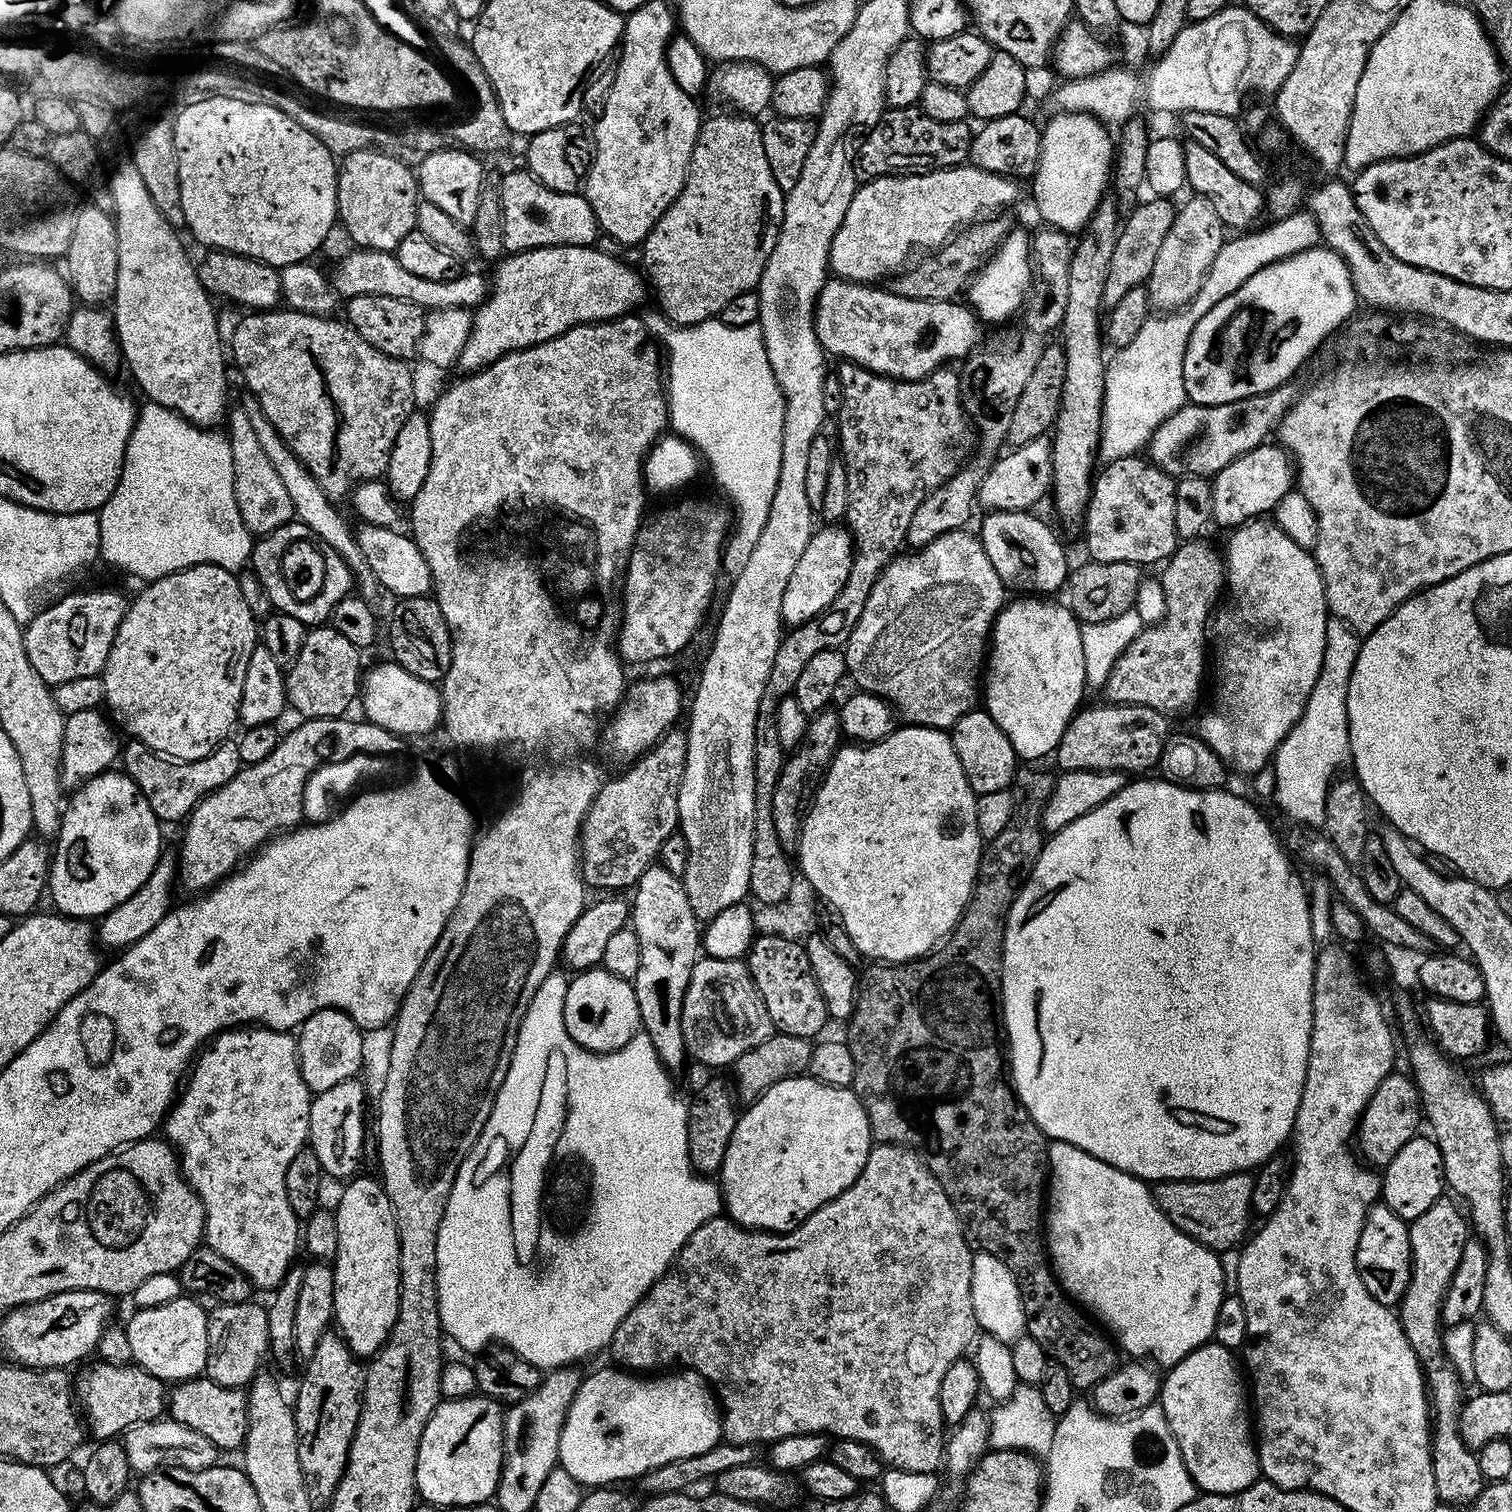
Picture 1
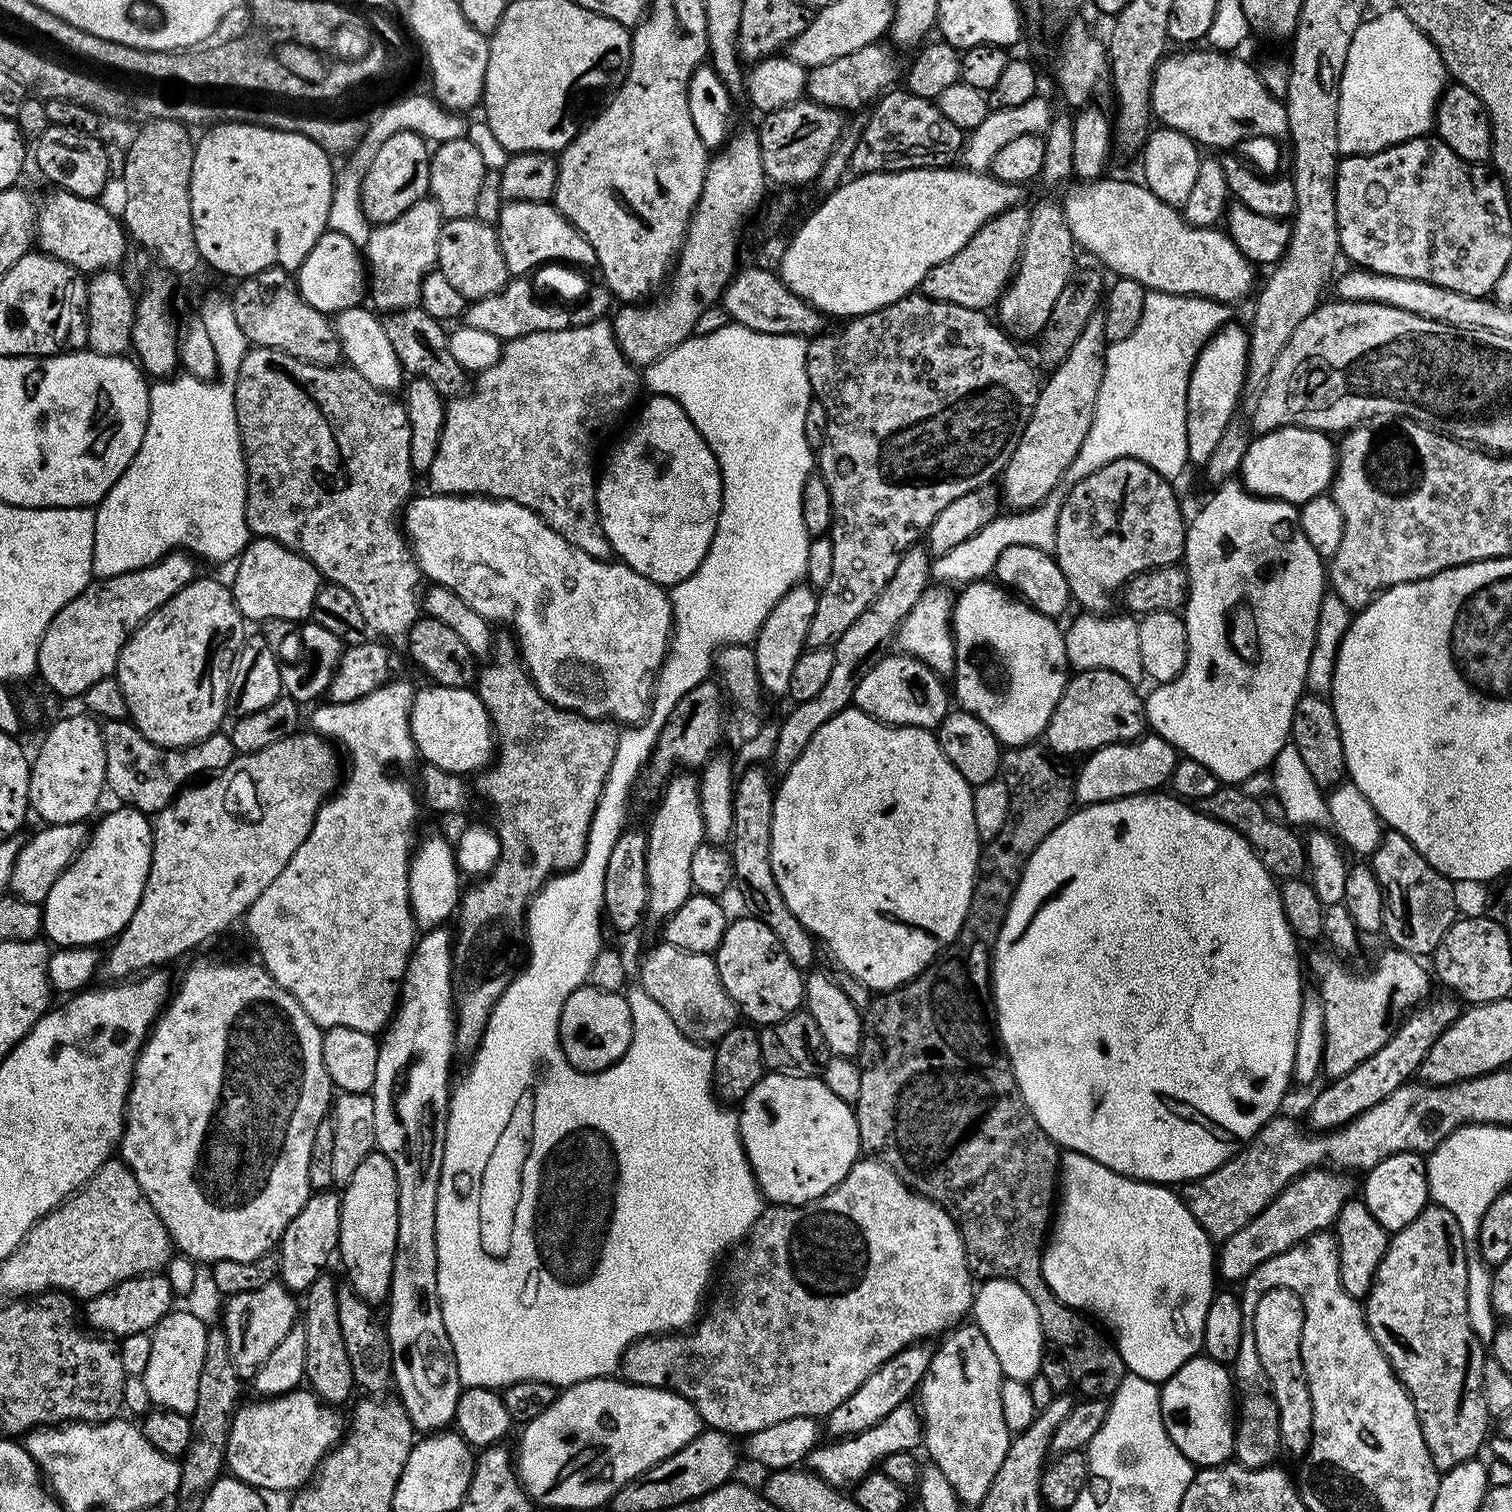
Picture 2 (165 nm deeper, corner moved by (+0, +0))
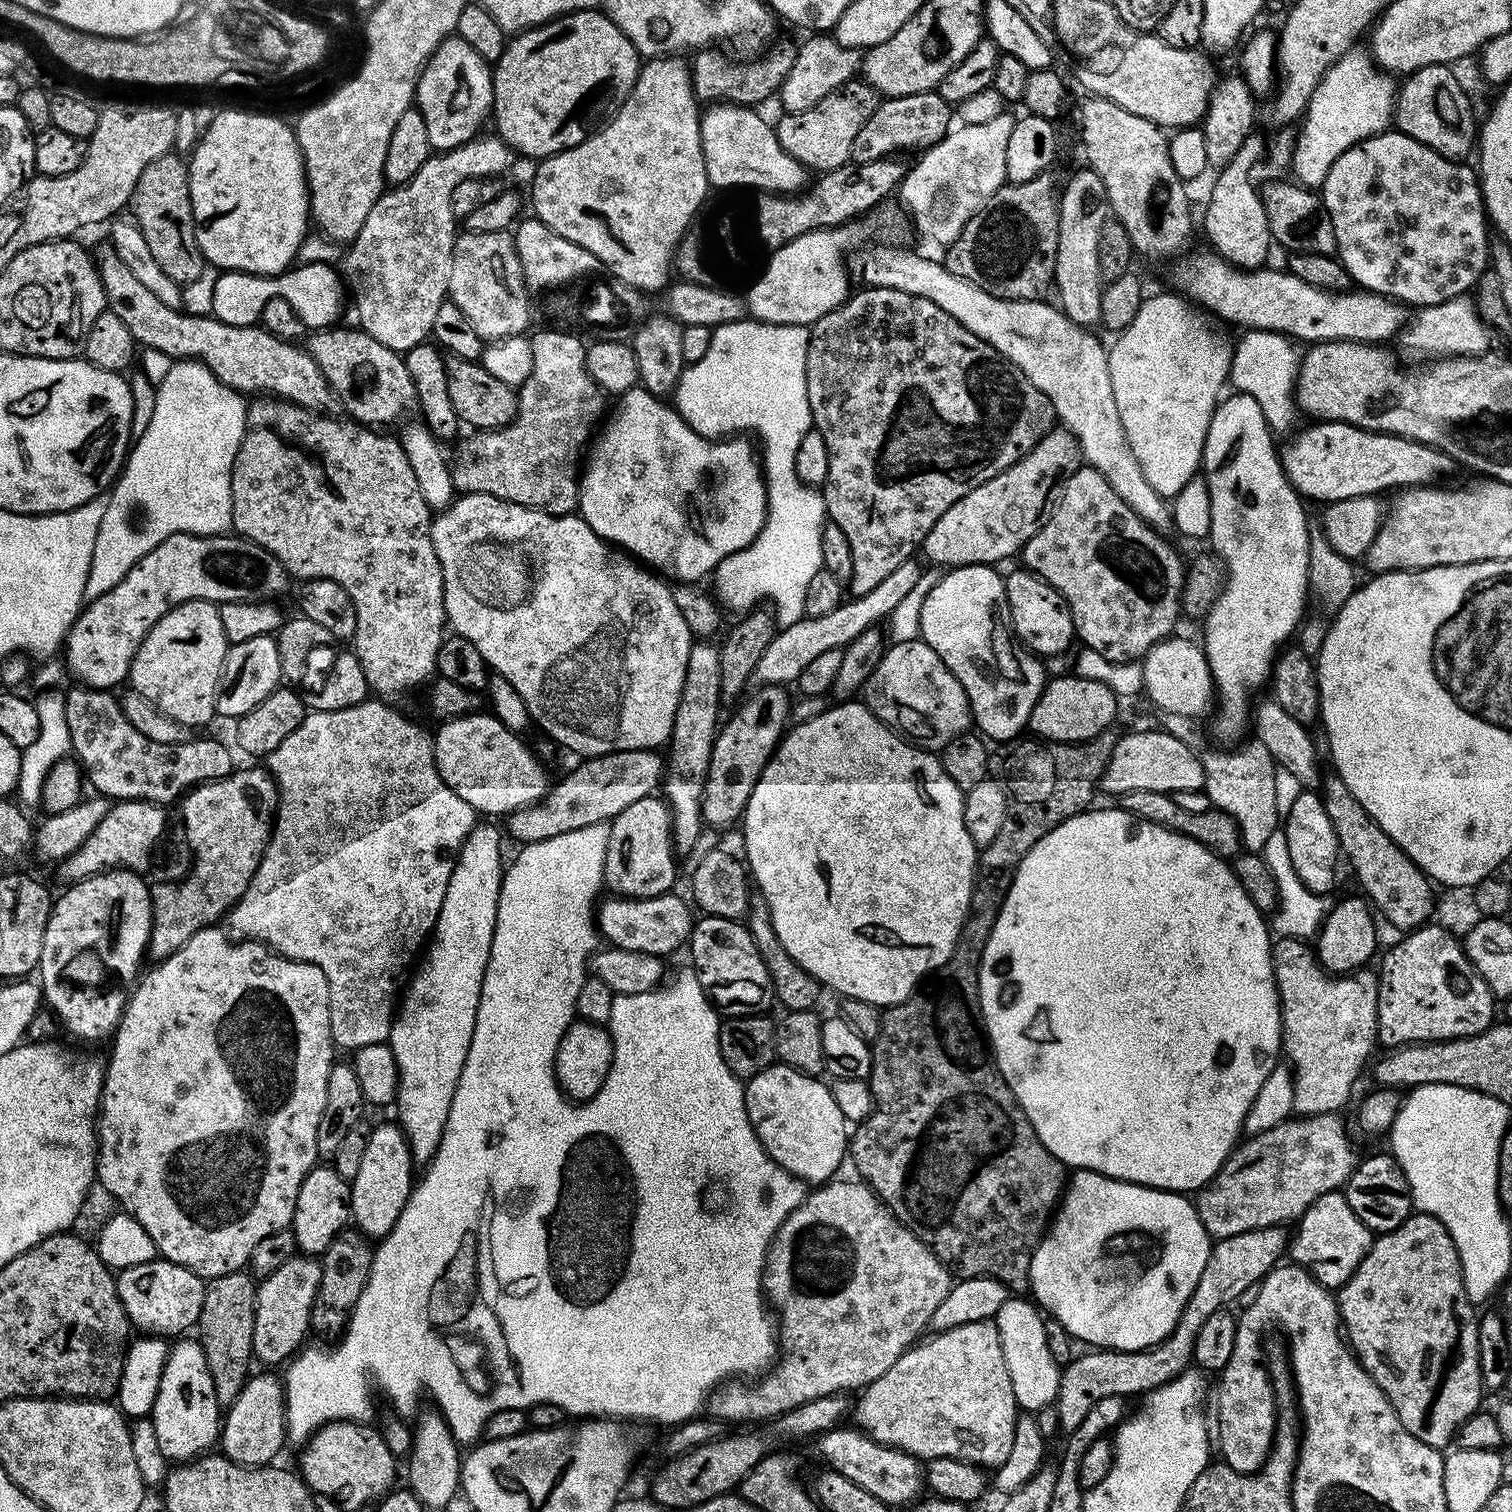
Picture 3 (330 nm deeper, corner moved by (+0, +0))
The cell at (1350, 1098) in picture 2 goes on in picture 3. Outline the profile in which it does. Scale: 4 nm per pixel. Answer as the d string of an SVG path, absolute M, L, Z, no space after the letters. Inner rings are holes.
M1429 922L1423 928L1413 928L1411 932L1401 935L1401 940L1389 950L1384 956L1384 961L1378 967L1378 1018L1376 1019L1376 1034L1381 1045L1385 1049L1391 1050L1399 1048L1406 1044L1428 1044L1431 1040L1457 1040L1463 1036L1477 1036L1479 1032L1484 1032L1492 1027L1494 1017L1492 1015L1498 1012L1498 1004L1494 999L1490 986L1486 986L1484 979L1478 975L1471 964L1468 962L1468 956L1464 953L1463 943L1456 936L1441 928L1436 922Z

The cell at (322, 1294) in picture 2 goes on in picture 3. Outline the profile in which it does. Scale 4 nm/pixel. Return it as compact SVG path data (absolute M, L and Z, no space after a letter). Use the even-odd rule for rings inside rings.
M345 1227L334 1242L324 1252L320 1260L322 1282L318 1282L318 1290L312 1307L311 1331L320 1336L336 1338L347 1328L354 1306L358 1298L362 1298L362 1290L370 1278L372 1269L373 1245L355 1227Z

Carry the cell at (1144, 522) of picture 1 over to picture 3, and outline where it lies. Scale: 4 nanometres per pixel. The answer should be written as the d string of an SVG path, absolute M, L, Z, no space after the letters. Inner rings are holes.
M1081 466L1075 474L1064 484L1064 491L1060 494L1060 499L1056 501L1056 507L1048 521L1038 530L1038 534L1034 534L1034 538L1030 538L1024 543L1022 549L1022 557L1024 556L1023 567L1027 571L1033 572L1034 575L1042 577L1050 586L1054 586L1054 590L1058 590L1058 594L1062 594L1062 598L1066 602L1066 606L1072 615L1072 621L1076 627L1076 636L1080 640L1084 648L1097 651L1102 654L1103 658L1109 660L1110 663L1130 663L1132 661L1143 661L1144 656L1154 645L1160 640L1167 640L1169 636L1177 631L1176 619L1181 619L1182 609L1180 606L1180 595L1184 589L1184 570L1185 561L1180 561L1178 553L1172 549L1172 544L1155 528L1151 528L1144 519L1134 510L1130 510L1130 506L1126 506L1126 502L1122 502L1122 498L1118 498L1118 494L1114 494L1114 490L1106 482L1106 478L1102 478L1102 474L1098 474L1096 468Z

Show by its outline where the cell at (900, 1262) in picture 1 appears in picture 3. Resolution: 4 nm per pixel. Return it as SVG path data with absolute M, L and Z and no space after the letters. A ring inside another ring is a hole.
M840 1179L825 1182L805 1195L804 1201L790 1213L786 1222L782 1222L782 1226L776 1232L776 1237L772 1240L772 1245L768 1248L768 1256L764 1259L763 1290L767 1303L771 1305L778 1317L778 1336L782 1341L782 1351L778 1359L771 1369L763 1373L755 1382L725 1382L719 1385L715 1392L708 1395L706 1401L706 1412L709 1417L725 1422L733 1420L736 1424L742 1423L743 1420L768 1422L784 1412L802 1406L802 1402L810 1402L814 1398L823 1396L848 1394L851 1393L851 1388L856 1388L855 1390L867 1388L870 1382L882 1378L882 1374L886 1374L886 1370L890 1370L890 1366L898 1362L900 1355L921 1339L920 1331L931 1325L934 1310L938 1310L942 1298L946 1298L946 1294L952 1289L953 1277L942 1261L881 1204L879 1196L867 1184L857 1182L855 1179L854 1181Z

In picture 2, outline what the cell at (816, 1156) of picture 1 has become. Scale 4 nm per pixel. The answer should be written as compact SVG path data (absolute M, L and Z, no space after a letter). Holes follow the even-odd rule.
M769 1071L752 1087L750 1094L744 1097L738 1108L738 1119L740 1122L740 1141L744 1147L748 1165L752 1167L756 1185L760 1187L761 1197L772 1206L808 1204L811 1200L822 1198L822 1194L834 1190L838 1186L838 1182L842 1182L842 1178L846 1178L846 1174L850 1174L850 1170L862 1156L860 1139L858 1138L858 1122L856 1121L853 1105L842 1102L842 1098L838 1098L838 1094L833 1094L824 1085L823 1079L816 1076L788 1076L785 1072Z

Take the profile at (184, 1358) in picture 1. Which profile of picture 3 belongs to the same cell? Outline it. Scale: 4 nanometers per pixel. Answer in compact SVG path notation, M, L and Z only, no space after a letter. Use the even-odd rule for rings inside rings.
M188 1338L177 1339L171 1345L150 1413L154 1434L158 1434L162 1454L169 1462L187 1462L205 1455L211 1449L208 1447L219 1441L222 1427L222 1405L214 1394L214 1378L210 1378L204 1348L199 1339L184 1339Z

